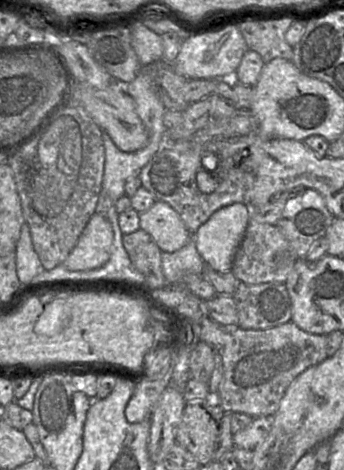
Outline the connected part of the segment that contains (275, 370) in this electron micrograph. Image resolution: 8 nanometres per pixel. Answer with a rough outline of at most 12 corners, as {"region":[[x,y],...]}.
{"region":[[232,296],[202,299],[224,325],[195,337],[221,355],[215,403],[273,415],[289,385],[328,358],[327,336],[291,321],[238,325]]}

